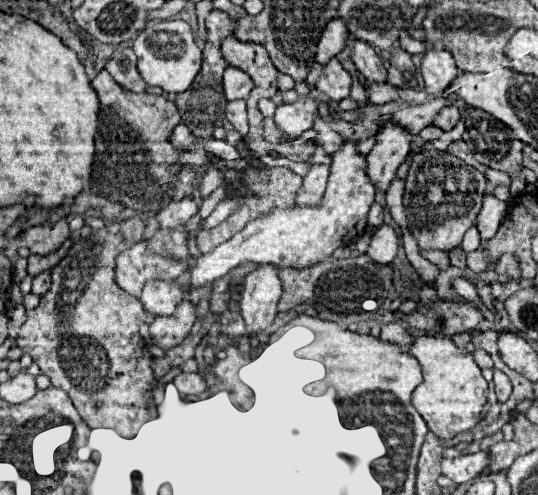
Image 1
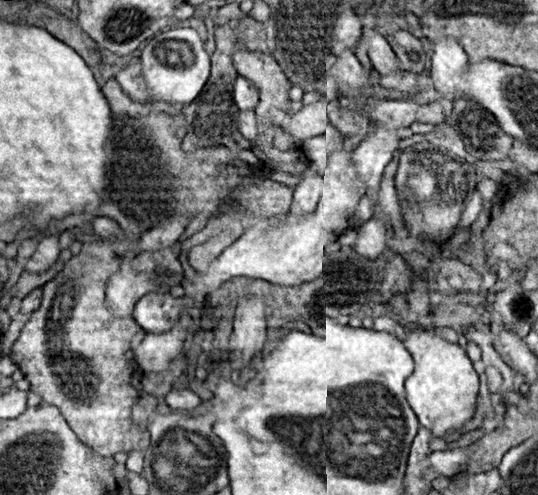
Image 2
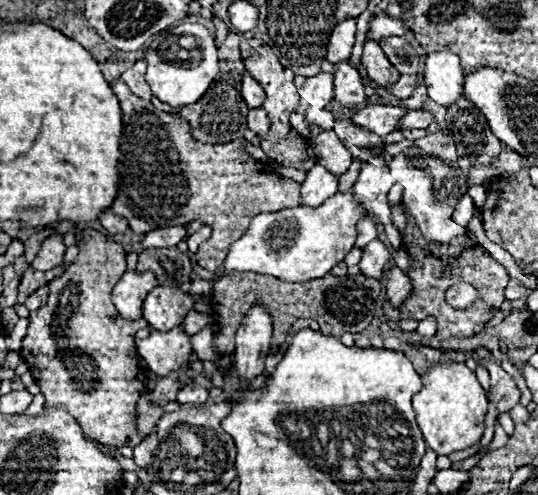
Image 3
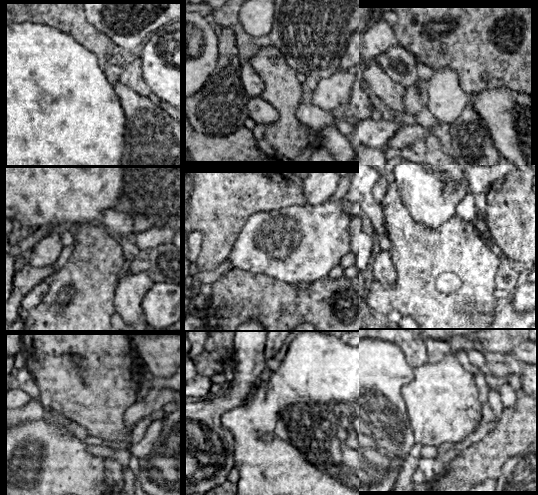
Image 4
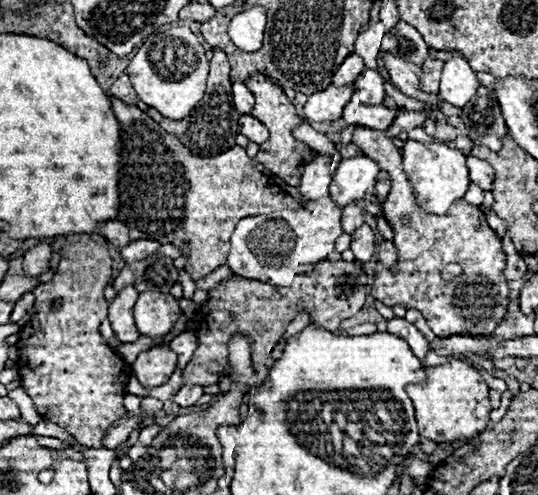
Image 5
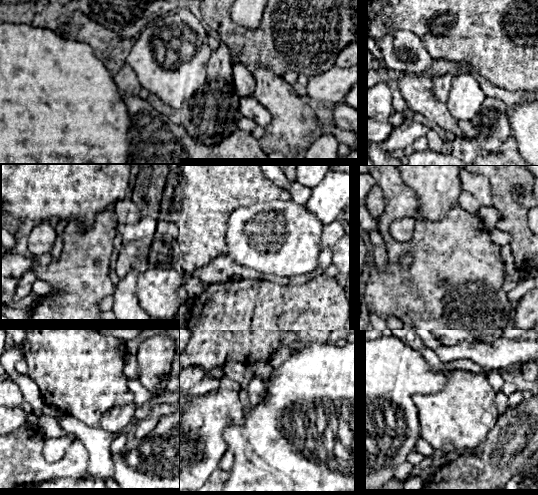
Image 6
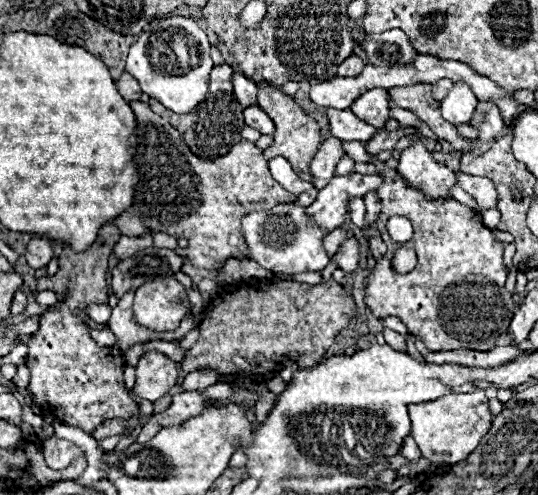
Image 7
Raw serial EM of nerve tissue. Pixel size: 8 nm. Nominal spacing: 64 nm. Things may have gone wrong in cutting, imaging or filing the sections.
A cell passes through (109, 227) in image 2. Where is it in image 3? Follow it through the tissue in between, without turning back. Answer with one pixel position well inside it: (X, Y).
(114, 224)

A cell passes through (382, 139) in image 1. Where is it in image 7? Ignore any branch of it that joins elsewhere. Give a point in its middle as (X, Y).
(332, 204)

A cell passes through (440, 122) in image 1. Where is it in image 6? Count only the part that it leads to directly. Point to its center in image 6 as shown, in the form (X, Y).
(404, 136)

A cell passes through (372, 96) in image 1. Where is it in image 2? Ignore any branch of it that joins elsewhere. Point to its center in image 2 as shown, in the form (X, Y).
(404, 80)

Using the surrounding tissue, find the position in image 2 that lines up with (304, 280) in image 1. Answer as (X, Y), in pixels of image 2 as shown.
(296, 296)

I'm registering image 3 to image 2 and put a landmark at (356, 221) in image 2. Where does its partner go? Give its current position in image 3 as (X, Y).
(364, 240)

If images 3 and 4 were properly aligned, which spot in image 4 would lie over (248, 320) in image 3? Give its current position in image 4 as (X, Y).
(245, 320)

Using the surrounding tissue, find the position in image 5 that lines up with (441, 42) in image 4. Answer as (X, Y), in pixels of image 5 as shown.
(451, 23)

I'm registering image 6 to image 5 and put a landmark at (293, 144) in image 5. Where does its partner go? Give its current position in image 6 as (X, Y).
(294, 124)

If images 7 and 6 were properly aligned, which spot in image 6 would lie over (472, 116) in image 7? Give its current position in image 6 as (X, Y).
(481, 116)

